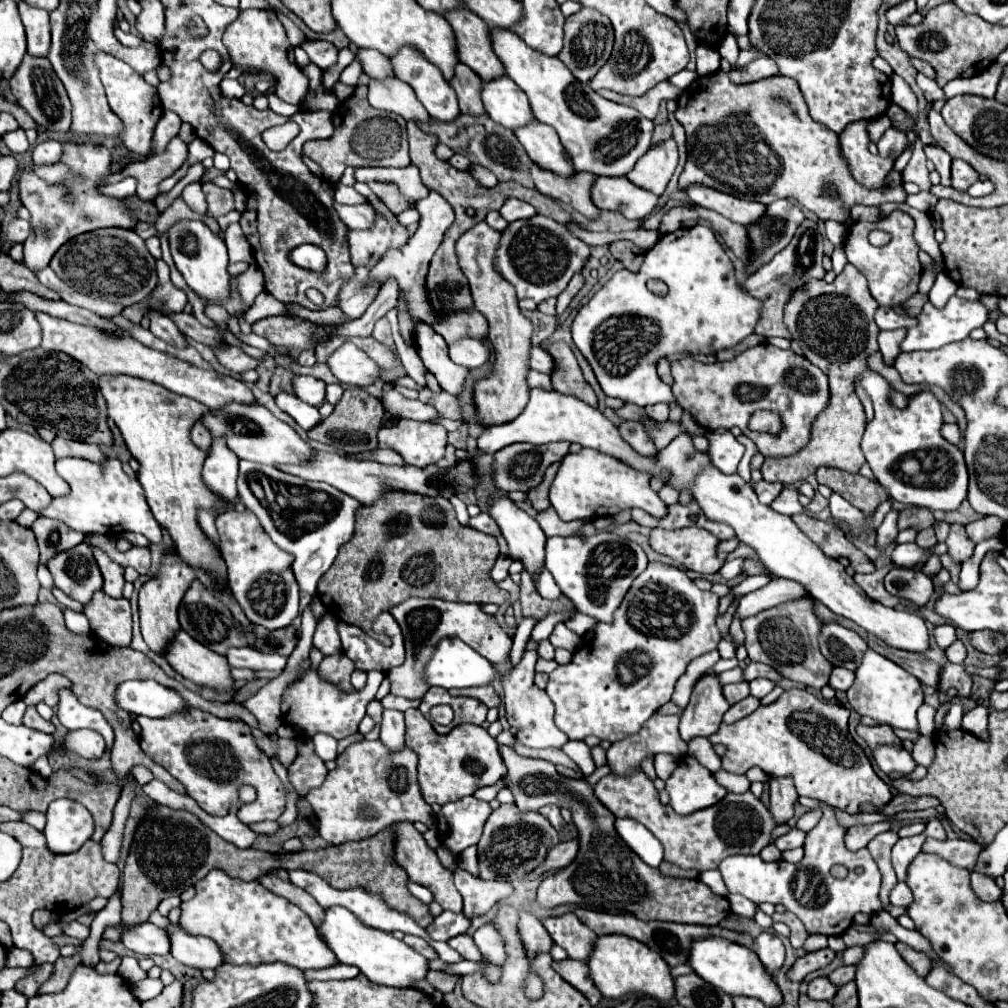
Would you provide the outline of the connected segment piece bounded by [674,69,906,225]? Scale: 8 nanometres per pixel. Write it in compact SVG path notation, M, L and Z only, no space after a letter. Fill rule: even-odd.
M718 69L698 77L682 91L674 115L686 129L688 145L688 161L680 175L680 189L690 183L700 183L764 205L778 199L796 199L802 207L816 213L818 219L832 219L842 225L850 219L854 205L906 201L902 185L876 191L856 185L838 153L838 135L810 117L802 91L790 77L774 75L736 85ZM748 125L754 127L756 139L748 141ZM826 185L834 187L836 193L828 191Z

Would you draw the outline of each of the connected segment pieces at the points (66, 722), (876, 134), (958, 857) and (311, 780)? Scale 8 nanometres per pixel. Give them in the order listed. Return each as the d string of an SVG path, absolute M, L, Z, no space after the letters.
M70 689L60 691L58 719L70 731L92 729L104 737L108 747L112 747L112 743L114 743L114 731L112 731L110 723L106 721L106 717L98 709L92 709L92 707L78 703L78 699L70 693Z
M882 115L876 119L870 120L868 122L868 133L870 140L877 143L884 131L891 126L891 120L887 117L887 115Z
M956 839L956 841L926 841L924 851L926 853L936 853L942 855L946 861L950 861L956 867L966 867L972 869L974 857L984 849L984 845L972 841L972 839Z
M298 737L298 759L288 769L288 779L296 787L298 795L306 795L310 789L320 787L328 775L324 761L314 753L312 739Z

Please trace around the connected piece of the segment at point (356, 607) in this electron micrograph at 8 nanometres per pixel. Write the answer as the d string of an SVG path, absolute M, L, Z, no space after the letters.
M388 491L388 495L380 497L370 507L362 507L362 513L358 513L356 533L340 549L334 565L322 575L322 581L318 583L318 595L324 607L332 611L340 621L358 625L368 633L372 633L370 625L374 617L378 617L384 611L390 611L394 605L414 595L438 597L438 599L462 601L462 603L508 605L508 593L498 589L498 585L494 585L494 581L490 581L488 577L496 557L498 557L496 539L476 529L460 525L446 497Z

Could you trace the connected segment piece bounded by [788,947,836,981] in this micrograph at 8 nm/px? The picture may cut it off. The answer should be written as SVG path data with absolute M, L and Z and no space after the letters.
M830 947L820 949L820 951L806 953L804 957L800 957L800 959L792 965L792 969L788 971L788 977L790 977L792 981L802 981L808 973L826 967L834 957L836 957L836 953L834 953Z

